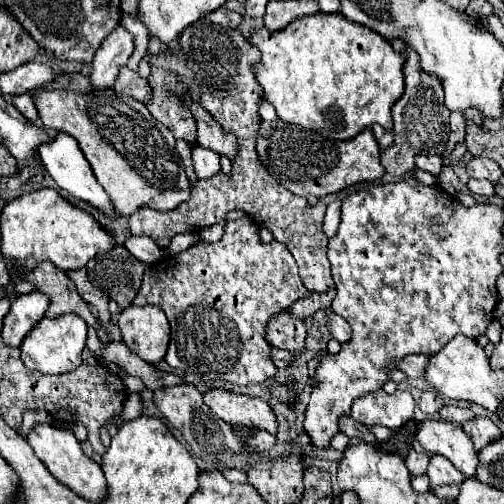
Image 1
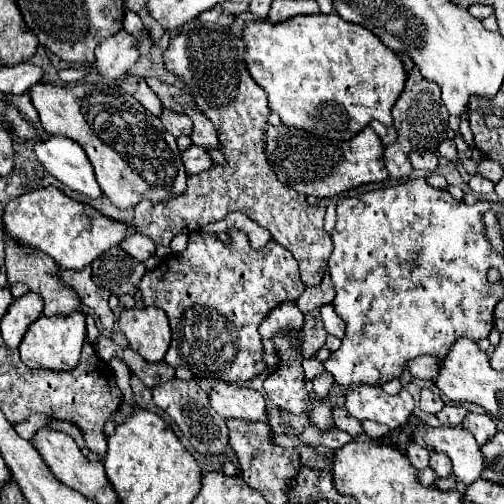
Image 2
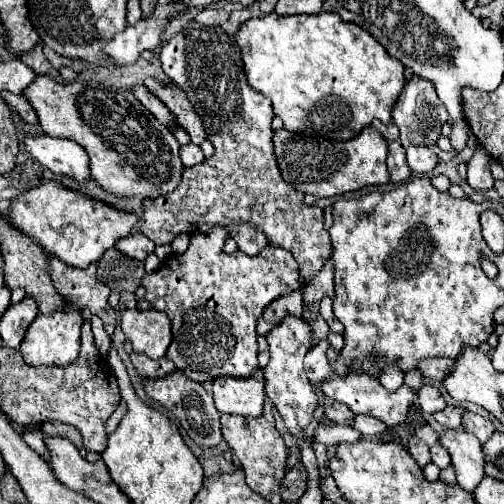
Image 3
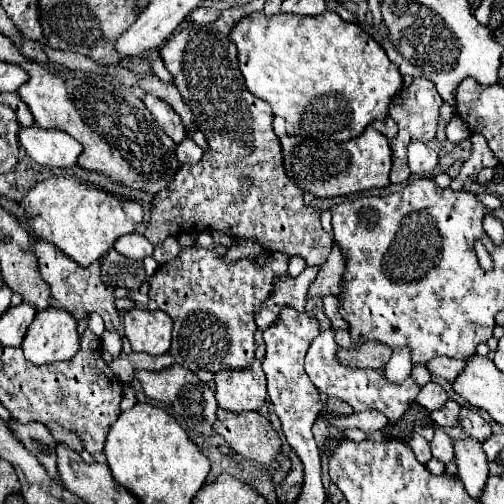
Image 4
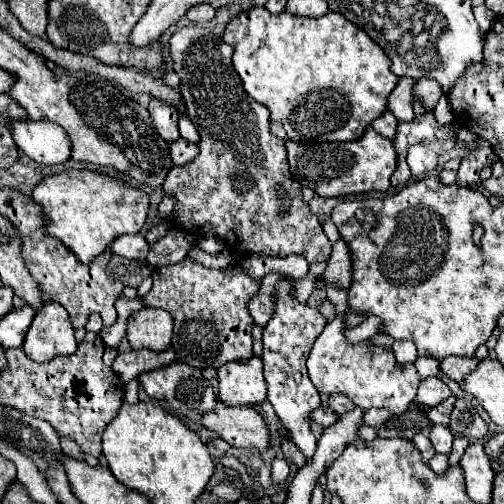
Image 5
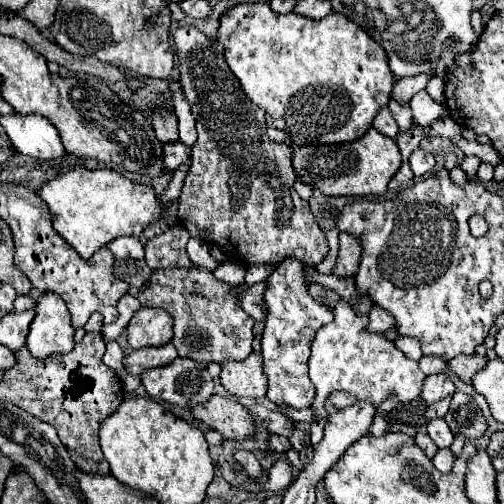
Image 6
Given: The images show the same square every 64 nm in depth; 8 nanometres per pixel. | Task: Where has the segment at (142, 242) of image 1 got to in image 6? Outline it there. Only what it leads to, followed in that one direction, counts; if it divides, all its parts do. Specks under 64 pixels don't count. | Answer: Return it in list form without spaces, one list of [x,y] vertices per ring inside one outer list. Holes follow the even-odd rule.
[[[116,238],[112,240],[108,246],[106,246],[118,260],[124,260],[124,258],[144,258],[144,246],[140,244],[138,238]]]

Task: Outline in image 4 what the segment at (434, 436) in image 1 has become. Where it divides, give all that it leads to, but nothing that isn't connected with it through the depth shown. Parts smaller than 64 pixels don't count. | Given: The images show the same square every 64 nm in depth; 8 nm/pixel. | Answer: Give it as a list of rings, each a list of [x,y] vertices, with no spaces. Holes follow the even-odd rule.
[[[458,438],[454,440],[454,456],[458,464],[458,476],[464,482],[466,492],[470,494],[470,498],[480,500],[484,484],[490,476],[482,444],[476,438]]]

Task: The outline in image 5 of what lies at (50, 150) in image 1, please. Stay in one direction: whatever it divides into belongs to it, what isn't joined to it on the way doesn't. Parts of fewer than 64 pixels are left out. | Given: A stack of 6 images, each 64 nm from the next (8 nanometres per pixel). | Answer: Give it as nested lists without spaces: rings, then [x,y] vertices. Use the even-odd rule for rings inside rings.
[[[10,120],[8,128],[18,150],[40,164],[62,164],[70,158],[66,132],[50,120]]]

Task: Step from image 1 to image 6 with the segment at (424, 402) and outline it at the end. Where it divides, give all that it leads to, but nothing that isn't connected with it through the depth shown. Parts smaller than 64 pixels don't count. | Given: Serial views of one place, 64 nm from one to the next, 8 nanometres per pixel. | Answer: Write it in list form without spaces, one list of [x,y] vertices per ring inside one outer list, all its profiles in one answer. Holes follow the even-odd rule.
[[[434,374],[434,376],[428,376],[424,380],[424,388],[422,388],[422,398],[432,404],[432,402],[438,402],[446,396],[452,396],[456,390],[452,378],[448,374]]]

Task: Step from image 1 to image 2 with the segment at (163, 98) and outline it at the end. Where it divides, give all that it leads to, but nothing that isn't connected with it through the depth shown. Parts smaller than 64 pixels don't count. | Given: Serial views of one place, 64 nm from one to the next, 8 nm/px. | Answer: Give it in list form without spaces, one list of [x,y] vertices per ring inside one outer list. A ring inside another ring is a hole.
[[[164,108],[160,120],[162,120],[164,128],[166,128],[172,136],[180,136],[180,134],[186,134],[186,136],[188,136],[188,134],[192,132],[192,122],[188,120],[188,116],[176,116],[174,112],[170,112],[170,110]]]

